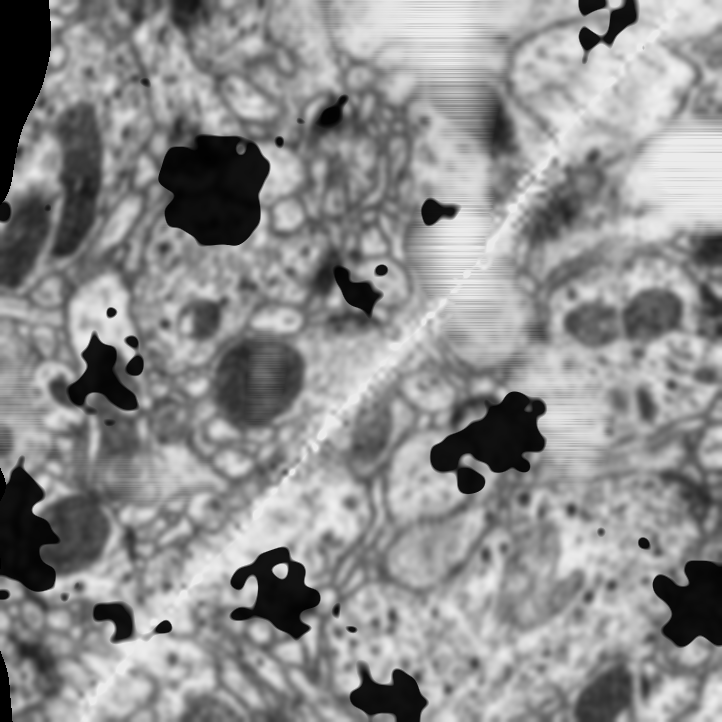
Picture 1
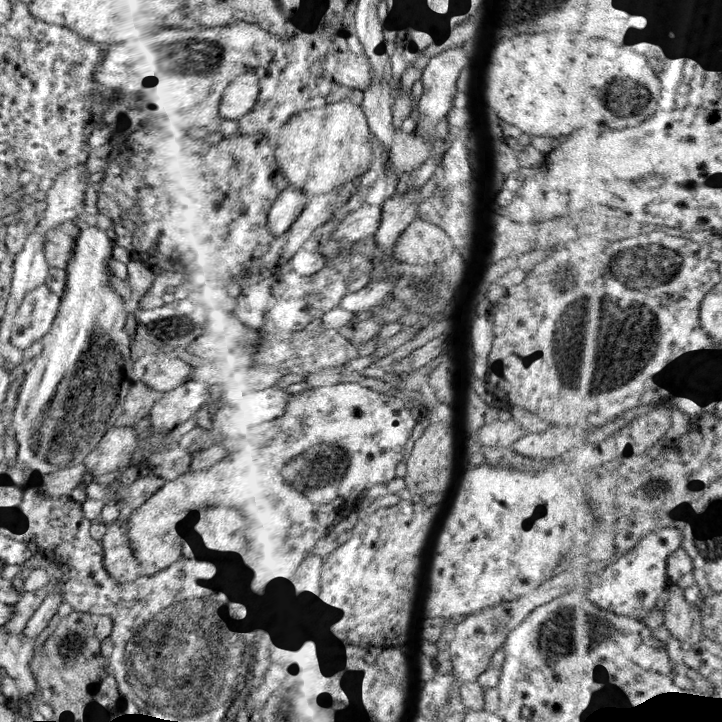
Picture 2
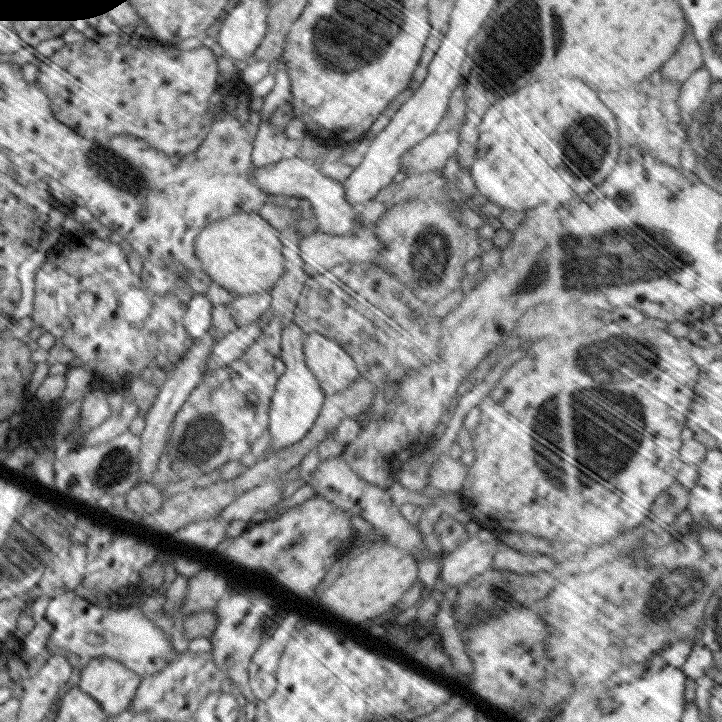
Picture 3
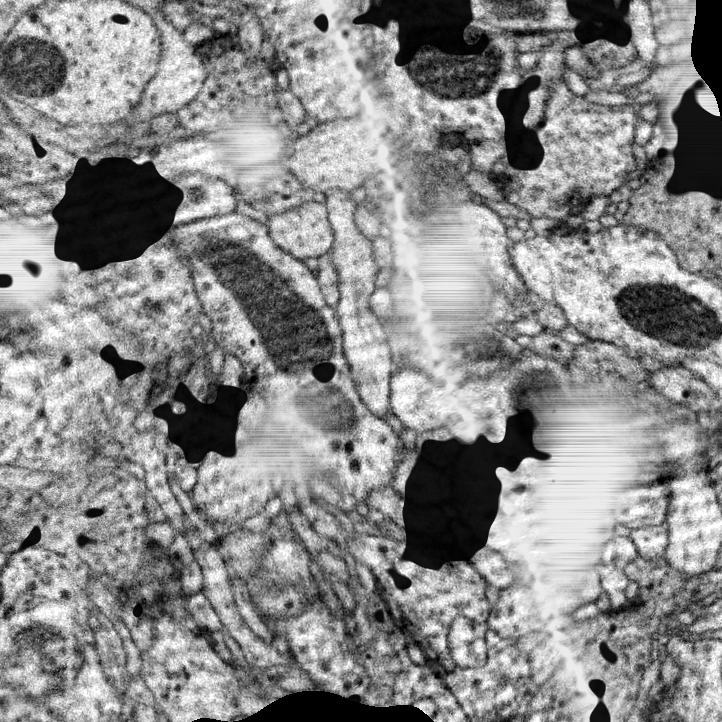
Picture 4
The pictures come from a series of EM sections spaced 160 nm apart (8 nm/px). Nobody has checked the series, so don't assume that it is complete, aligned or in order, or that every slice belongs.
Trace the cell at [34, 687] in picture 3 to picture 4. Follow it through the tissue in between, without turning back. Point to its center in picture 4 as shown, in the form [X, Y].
[522, 481]

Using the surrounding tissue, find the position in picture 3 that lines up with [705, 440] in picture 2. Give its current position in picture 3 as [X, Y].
[712, 527]

